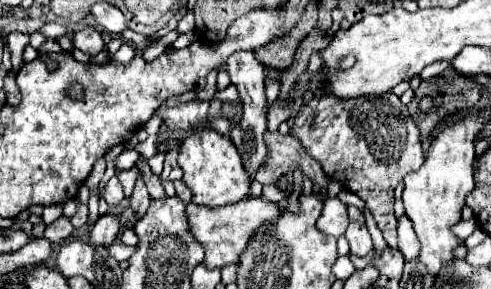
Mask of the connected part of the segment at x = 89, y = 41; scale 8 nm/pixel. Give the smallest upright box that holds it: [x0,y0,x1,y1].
[73,27,105,57]

